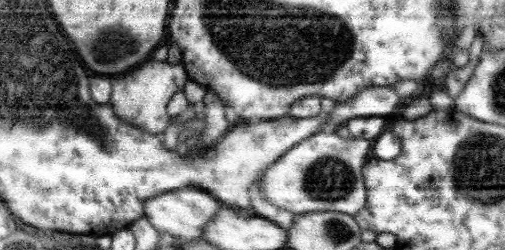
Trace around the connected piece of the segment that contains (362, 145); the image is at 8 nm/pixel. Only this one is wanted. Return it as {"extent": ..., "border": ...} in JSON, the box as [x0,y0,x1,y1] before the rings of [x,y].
{"extent":[258,132,372,215],"border":[[[319,132],[295,145],[262,173],[258,188],[273,206],[293,214],[339,211],[356,215],[367,205],[363,168],[370,158],[372,141],[352,138],[345,142],[337,134]]]}

